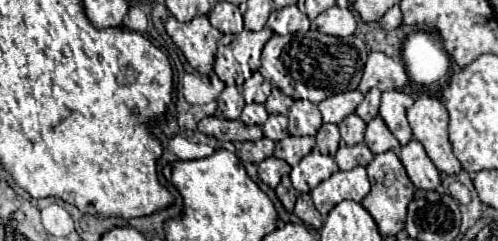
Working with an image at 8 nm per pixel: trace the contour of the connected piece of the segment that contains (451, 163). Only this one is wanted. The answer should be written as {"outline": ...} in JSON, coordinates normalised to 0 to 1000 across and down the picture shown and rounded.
{"outline":[[[839,394],[815,477],[831,577],[847,593],[855,643],[867,660],[880,710],[896,726],[920,718],[928,693],[900,585],[900,461],[888,419],[863,394]]]}

